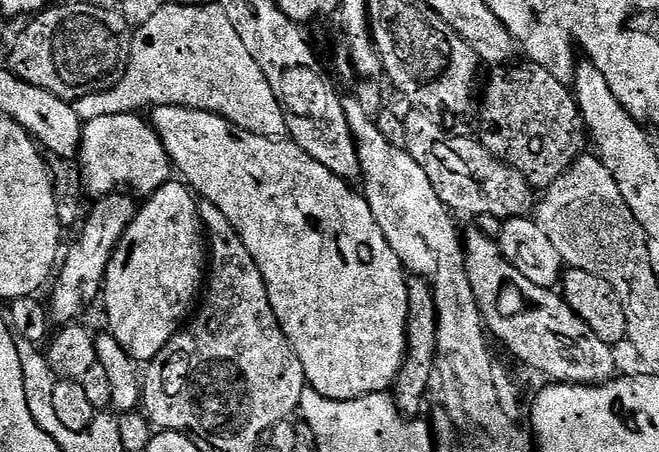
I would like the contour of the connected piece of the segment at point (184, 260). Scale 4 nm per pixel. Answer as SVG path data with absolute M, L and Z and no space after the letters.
M172 178L161 184L151 195L152 200L137 207L124 236L113 250L102 287L104 312L108 315L107 331L122 346L122 350L126 350L128 357L137 362L151 362L181 331L180 323L191 310L192 303L196 300L196 291L199 288L199 292L201 291L206 280L206 231L200 223L196 209L198 200L192 189L179 179Z

